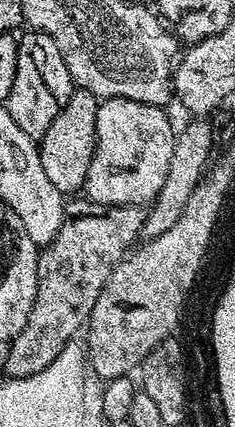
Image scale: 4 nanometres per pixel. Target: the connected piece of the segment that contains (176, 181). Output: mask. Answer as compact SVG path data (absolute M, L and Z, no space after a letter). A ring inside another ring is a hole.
M192 119L190 123L177 134L174 140L172 165L168 169L168 177L161 186L160 193L147 210L146 219L142 223L141 236L145 240L155 239L166 233L183 216L188 200L195 191L196 185L205 175L209 164L209 151L214 143L214 131L206 119ZM208 161L208 162L207 162Z

